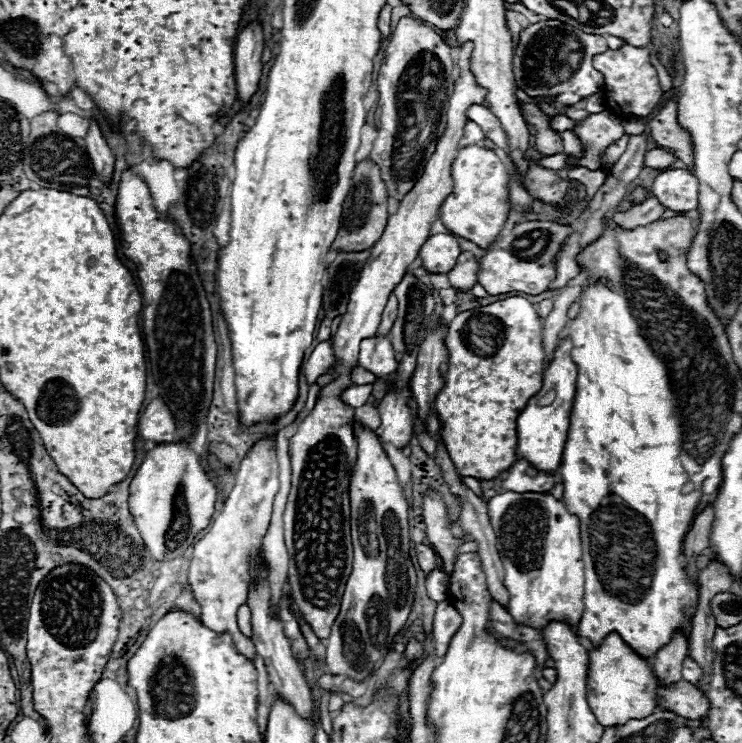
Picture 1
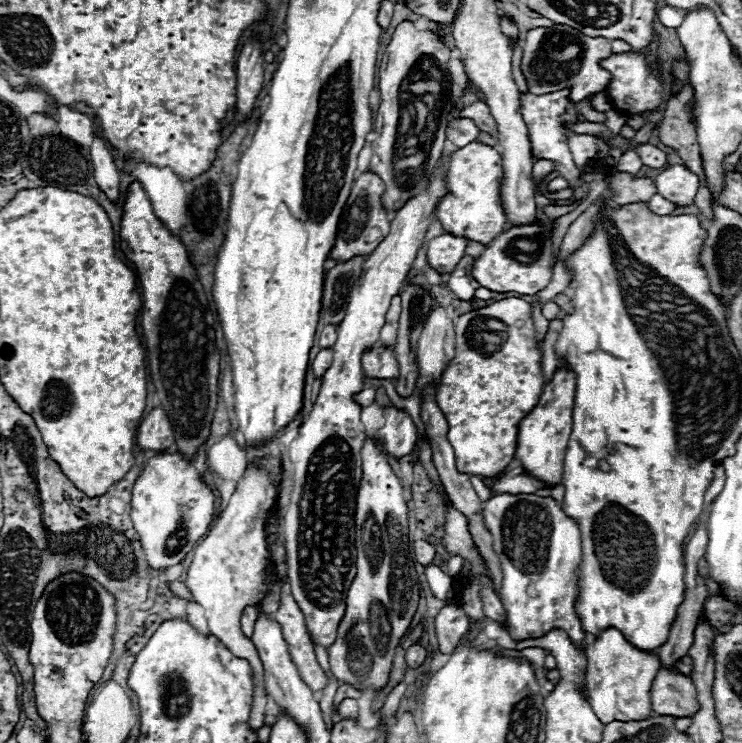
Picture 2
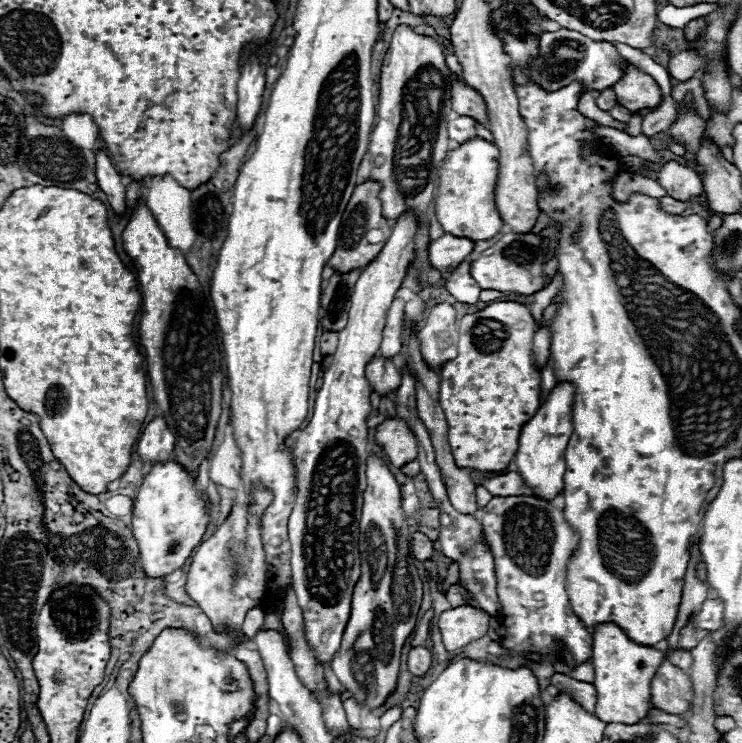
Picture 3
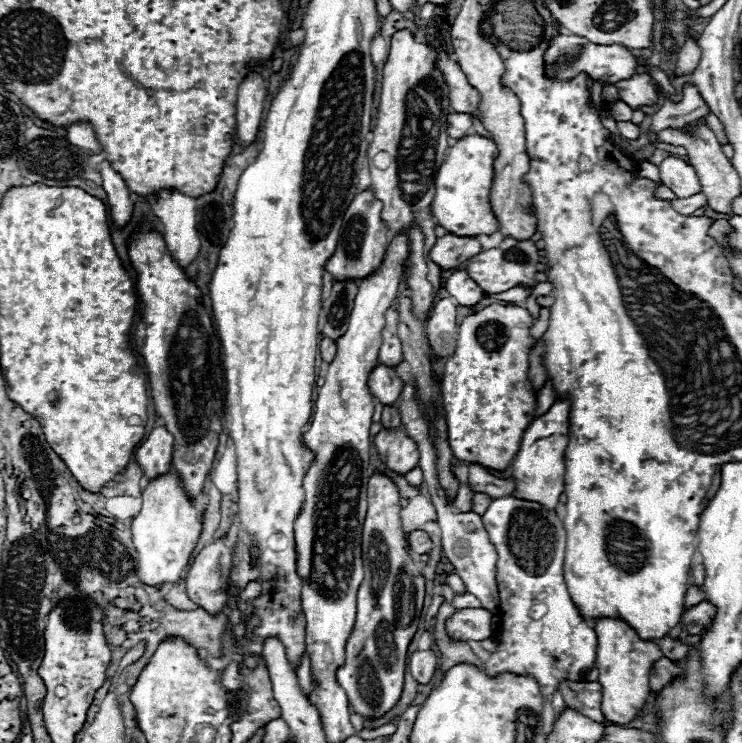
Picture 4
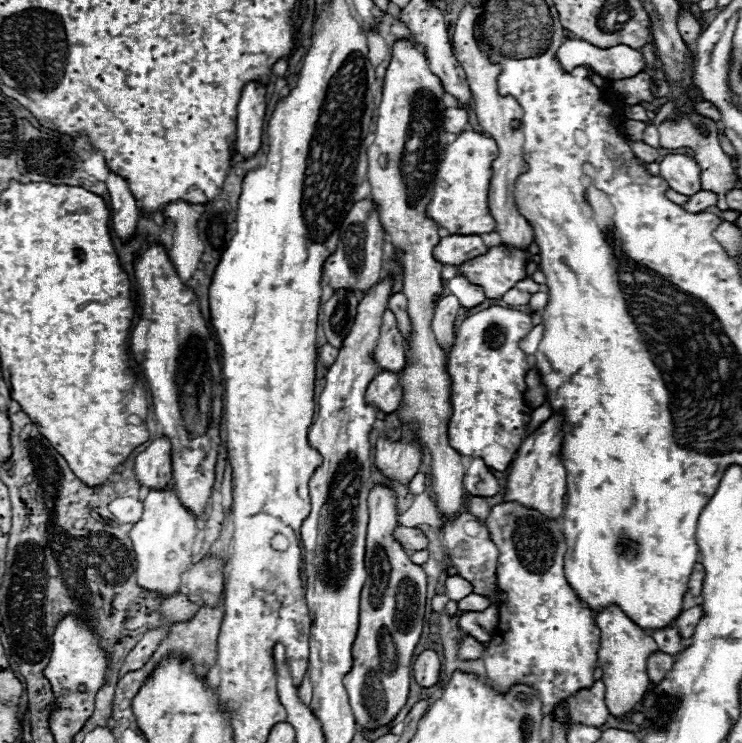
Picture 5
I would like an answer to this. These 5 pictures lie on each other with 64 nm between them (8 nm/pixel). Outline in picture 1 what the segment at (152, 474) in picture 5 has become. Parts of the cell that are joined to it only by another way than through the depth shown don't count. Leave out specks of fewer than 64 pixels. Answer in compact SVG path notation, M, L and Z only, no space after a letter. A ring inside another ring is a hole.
M160 398L152 400L140 416L138 434L144 440L162 444L162 442L174 440L174 430L176 430L176 424L174 424L174 418L172 418L168 406Z

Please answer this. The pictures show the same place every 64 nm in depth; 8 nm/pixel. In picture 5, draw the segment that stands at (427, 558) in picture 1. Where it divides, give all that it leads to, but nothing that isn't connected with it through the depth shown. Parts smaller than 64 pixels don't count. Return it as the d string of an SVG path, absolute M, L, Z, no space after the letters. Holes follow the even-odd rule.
M398 524L394 530L394 538L400 540L400 544L408 550L424 550L428 546L428 538L418 528L408 528Z

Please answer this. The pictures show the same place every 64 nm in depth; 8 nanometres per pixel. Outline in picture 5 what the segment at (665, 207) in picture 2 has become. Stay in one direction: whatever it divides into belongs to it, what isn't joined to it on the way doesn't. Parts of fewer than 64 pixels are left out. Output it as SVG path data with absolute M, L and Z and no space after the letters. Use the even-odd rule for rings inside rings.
M700 190L700 192L696 192L696 194L690 198L690 202L684 204L684 208L686 208L688 212L702 212L702 210L706 210L708 206L716 206L716 202L718 202L718 194L708 192L708 190Z

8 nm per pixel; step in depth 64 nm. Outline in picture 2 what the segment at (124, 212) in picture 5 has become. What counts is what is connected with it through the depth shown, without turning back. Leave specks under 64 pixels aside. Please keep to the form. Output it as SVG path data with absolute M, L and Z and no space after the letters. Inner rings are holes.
M94 136L94 142L90 146L90 156L94 162L94 176L96 182L100 184L100 190L116 204L120 198L120 174L102 138Z

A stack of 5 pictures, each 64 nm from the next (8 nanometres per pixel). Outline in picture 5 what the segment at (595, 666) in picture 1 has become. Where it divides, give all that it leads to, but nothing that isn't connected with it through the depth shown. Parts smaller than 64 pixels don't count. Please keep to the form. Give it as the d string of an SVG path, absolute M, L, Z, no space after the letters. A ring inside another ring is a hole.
M618 606L604 608L596 614L596 626L600 628L600 648L598 648L598 666L604 676L606 686L606 708L612 716L624 718L634 710L634 706L646 696L650 688L650 678L646 672L646 658L658 650L656 642L634 624Z

